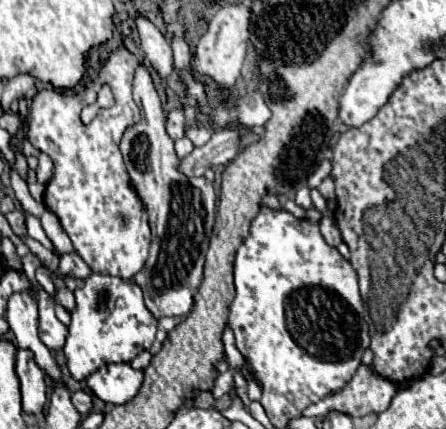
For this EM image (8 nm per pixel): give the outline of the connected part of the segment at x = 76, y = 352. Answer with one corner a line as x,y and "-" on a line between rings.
93,272
85,278
85,286
75,290
75,300
77,308
71,314
69,336
63,346
67,368
75,380
85,380
103,364
131,362
139,352
151,348
157,332
157,320
145,308
143,292
137,284

